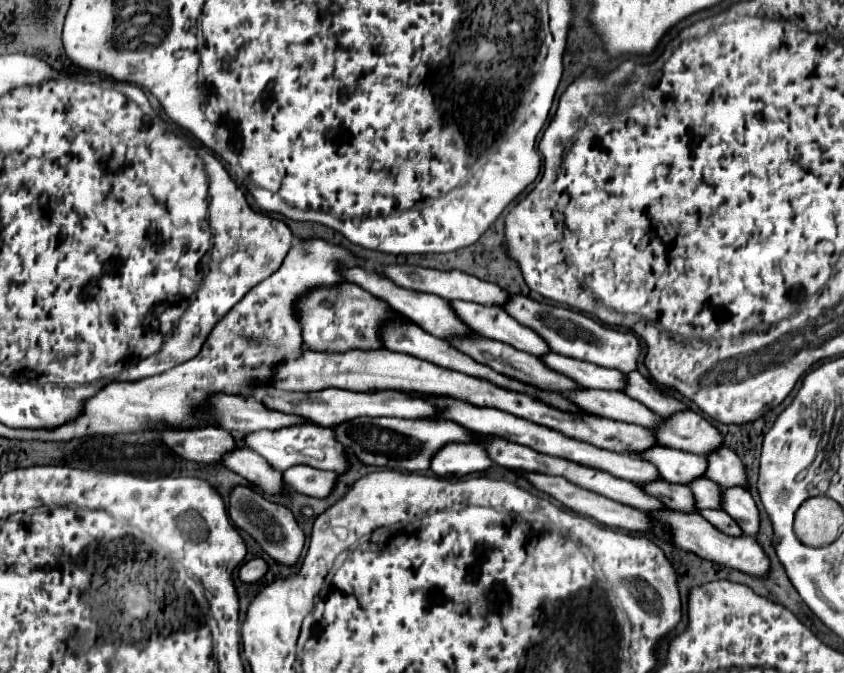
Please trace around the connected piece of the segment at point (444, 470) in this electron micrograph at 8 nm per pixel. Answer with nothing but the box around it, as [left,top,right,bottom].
[431,444,493,476]

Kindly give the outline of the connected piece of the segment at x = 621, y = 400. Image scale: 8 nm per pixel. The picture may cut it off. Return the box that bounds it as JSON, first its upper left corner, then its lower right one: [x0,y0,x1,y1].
[569,388,665,428]

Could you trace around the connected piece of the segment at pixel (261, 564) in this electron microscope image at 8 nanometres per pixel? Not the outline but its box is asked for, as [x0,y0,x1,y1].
[239,558,269,582]

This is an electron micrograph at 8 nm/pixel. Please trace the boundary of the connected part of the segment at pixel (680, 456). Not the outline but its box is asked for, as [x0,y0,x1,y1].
[639,446,707,486]

